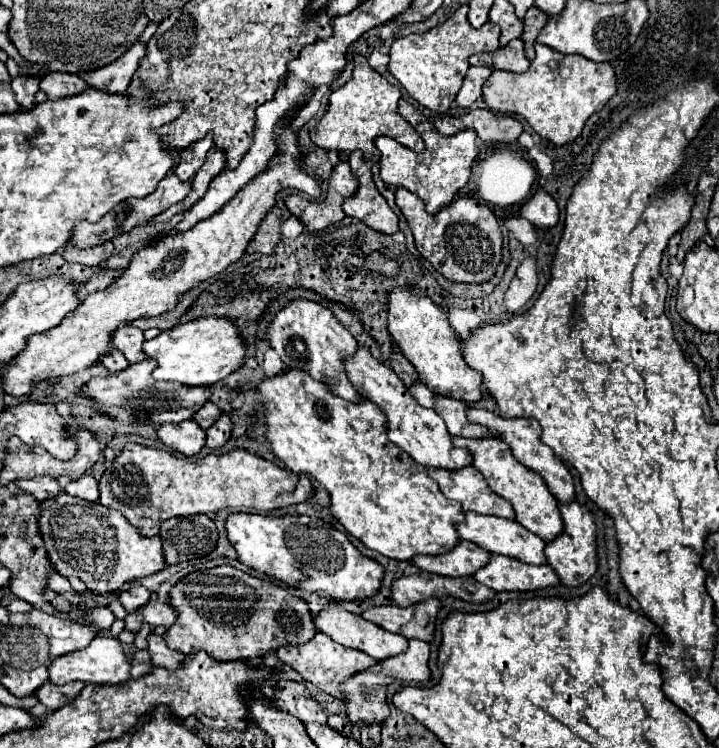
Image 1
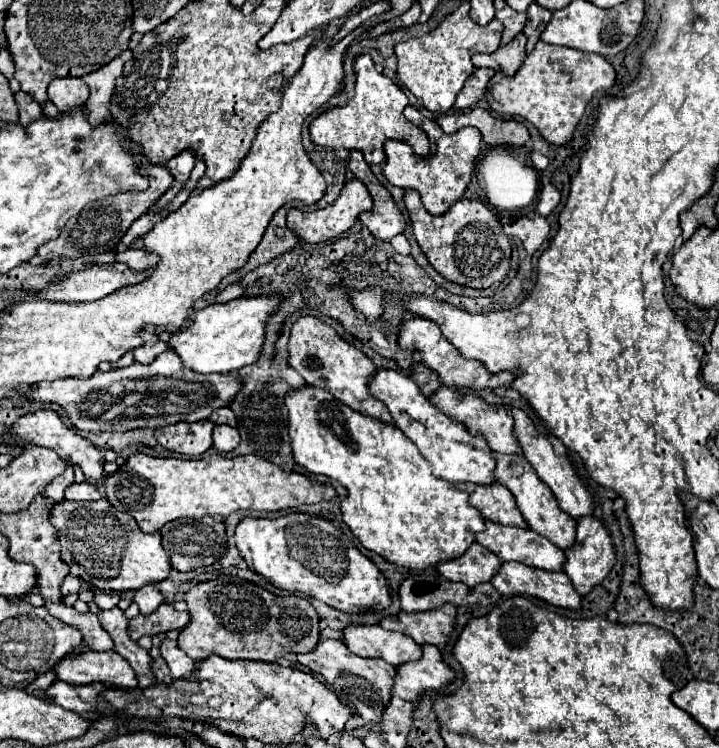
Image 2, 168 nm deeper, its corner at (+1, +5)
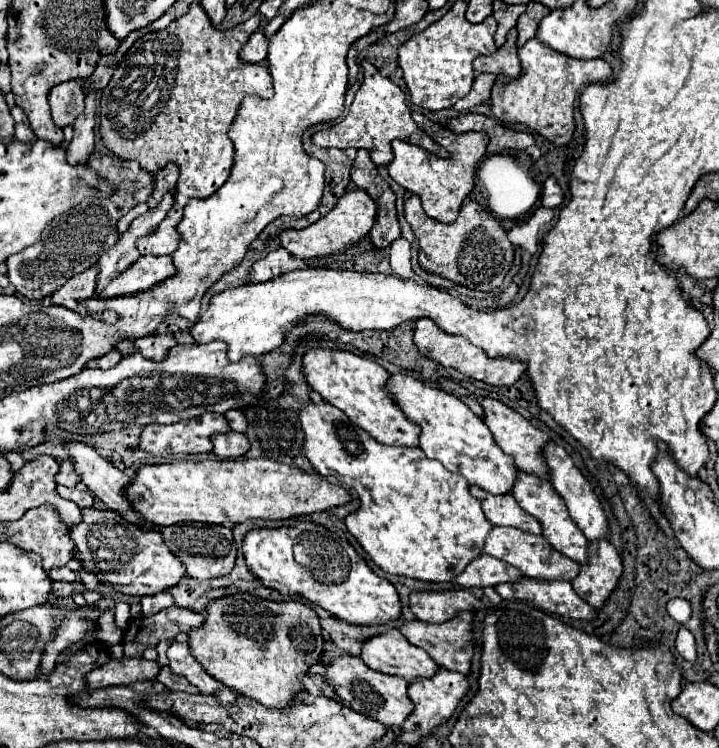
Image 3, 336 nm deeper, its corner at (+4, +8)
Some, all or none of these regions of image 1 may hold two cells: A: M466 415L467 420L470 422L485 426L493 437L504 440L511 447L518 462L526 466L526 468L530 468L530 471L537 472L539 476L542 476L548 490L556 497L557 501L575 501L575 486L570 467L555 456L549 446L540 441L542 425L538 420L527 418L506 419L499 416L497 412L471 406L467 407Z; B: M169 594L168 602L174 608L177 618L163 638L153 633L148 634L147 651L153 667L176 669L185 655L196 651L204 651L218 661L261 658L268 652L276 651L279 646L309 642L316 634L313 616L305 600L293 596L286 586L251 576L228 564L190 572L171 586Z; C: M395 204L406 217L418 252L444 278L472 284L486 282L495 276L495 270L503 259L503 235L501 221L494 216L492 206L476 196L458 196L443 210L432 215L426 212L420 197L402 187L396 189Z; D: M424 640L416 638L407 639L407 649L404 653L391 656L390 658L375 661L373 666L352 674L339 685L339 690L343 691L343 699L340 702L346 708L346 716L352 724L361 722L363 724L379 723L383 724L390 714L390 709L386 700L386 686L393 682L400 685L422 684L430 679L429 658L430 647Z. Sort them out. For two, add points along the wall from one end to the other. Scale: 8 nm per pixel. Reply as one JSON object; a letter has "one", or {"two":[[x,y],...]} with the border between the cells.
{"A":"one","B":{"two":[[163,638],[163,641],[170,648],[177,649],[184,655]]},"C":"one","D":"one"}

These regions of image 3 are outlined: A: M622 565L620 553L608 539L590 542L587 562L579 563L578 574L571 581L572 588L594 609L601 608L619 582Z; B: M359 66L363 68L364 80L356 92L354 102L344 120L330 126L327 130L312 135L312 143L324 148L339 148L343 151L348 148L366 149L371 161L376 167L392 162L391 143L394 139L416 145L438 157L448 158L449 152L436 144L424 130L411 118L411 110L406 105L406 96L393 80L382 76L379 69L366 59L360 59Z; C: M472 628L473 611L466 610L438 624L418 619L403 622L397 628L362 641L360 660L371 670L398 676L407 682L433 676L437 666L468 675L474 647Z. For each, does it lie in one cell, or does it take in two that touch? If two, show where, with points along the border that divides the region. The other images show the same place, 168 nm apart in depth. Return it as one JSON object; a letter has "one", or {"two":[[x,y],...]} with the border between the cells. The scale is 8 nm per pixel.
{"A":"one","B":"one","C":{"two":[[397,628],[411,644],[421,647],[437,665]]}}

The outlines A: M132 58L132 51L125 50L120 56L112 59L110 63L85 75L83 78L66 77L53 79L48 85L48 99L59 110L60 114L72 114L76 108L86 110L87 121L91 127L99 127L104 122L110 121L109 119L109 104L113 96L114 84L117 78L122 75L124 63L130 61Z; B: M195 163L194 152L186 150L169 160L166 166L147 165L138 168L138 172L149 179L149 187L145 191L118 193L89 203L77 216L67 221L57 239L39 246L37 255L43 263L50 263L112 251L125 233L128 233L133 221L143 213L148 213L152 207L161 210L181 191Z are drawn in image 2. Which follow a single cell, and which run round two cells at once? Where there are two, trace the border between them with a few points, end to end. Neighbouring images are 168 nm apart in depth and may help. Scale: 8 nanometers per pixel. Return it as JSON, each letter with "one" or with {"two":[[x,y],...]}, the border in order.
{"A":{"two":[[83,78],[89,90],[89,96],[84,108]]},"B":{"two":[[166,166],[172,181],[167,190],[152,206]]}}

